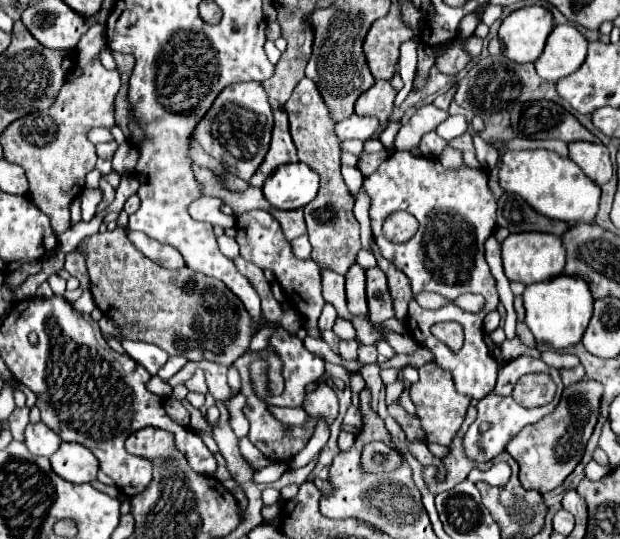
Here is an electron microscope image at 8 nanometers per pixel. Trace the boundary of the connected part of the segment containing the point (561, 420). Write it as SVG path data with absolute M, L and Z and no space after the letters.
M582 379L566 387L554 413L534 425L526 425L526 429L522 429L506 445L506 451L520 465L520 483L524 489L536 489L538 493L552 491L574 471L584 455L584 447L594 431L594 425L598 423L602 389L602 383L594 379Z

